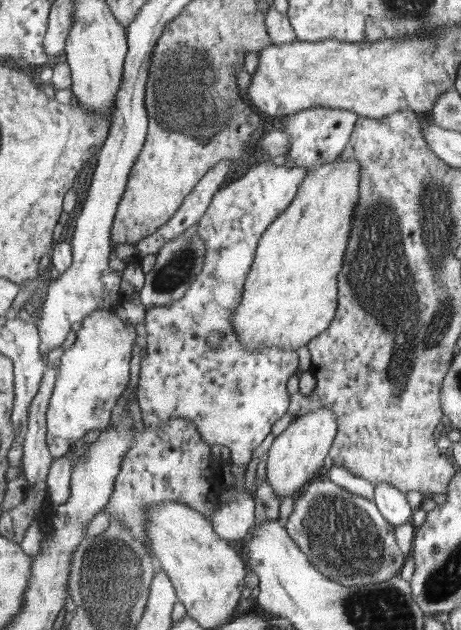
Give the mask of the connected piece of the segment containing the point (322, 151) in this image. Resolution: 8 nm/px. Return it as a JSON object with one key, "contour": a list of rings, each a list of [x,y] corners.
{"contour":[[[314,107],[289,115],[280,128],[281,131],[287,131],[292,140],[288,157],[295,162],[296,166],[310,169],[332,159],[337,161],[351,143],[358,121],[359,114],[353,111],[326,107]]]}

